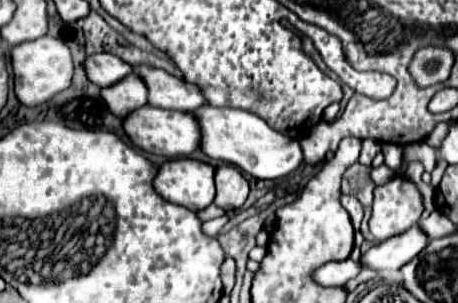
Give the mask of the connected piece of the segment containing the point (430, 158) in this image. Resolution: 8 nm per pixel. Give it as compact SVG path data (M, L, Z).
M413 143L406 145L403 151L403 161L409 164L409 152L414 161L422 161L424 169L428 173L432 173L437 163L437 150L430 147L427 143Z

